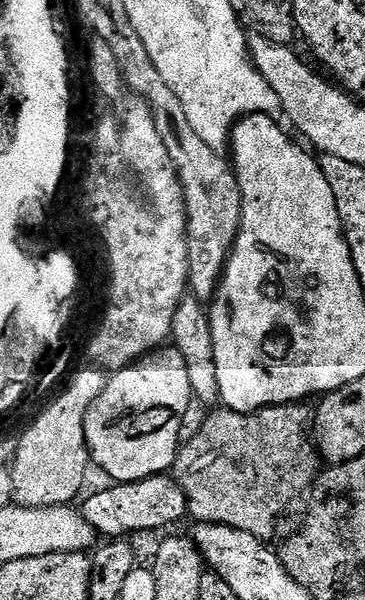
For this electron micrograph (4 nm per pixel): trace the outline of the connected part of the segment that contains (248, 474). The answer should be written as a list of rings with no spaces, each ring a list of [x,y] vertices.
[[[304,402],[275,404],[256,412],[209,411],[202,430],[183,441],[176,453],[174,479],[188,499],[188,516],[201,524],[221,524],[234,530],[246,530],[259,540],[271,541],[284,511],[311,489],[322,468],[322,457],[314,443],[314,412]]]

